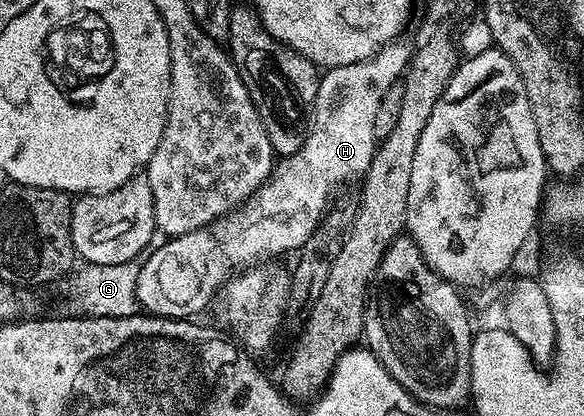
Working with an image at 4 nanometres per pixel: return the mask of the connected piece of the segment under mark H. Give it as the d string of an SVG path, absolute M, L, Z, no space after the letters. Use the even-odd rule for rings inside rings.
M400 38L391 40L367 60L326 69L319 77L317 98L309 116L307 137L301 150L297 150L297 154L280 159L271 177L244 204L215 221L213 230L210 227L198 228L189 234L164 239L160 248L152 247L140 263L137 274L138 307L144 313L166 316L169 320L198 317L198 312L205 311L207 303L210 305L216 299L216 293L227 283L232 273L239 274L279 258L275 256L283 256L286 252L295 254L302 250L305 242L309 242L309 238L319 229L324 216L332 207L331 195L342 184L347 184L350 180L358 181L369 170L369 162L377 147L374 127L381 98L389 93L394 84L402 81L412 55L413 44L406 38Z

